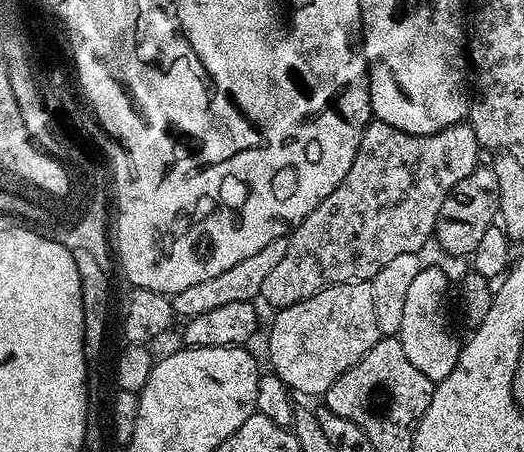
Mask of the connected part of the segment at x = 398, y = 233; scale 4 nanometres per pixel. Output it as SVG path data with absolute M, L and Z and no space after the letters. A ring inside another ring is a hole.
M373 119L364 128L360 145L354 154L354 162L350 166L350 170L346 170L346 178L342 178L340 185L329 196L322 198L322 202L318 202L318 206L314 210L310 210L310 214L306 214L306 218L301 224L295 225L291 229L292 236L289 235L287 237L286 255L279 260L278 266L274 266L274 271L266 277L266 282L262 282L259 299L261 301L265 300L272 307L272 310L289 308L306 298L314 298L314 294L318 294L323 288L329 288L335 284L371 282L378 274L378 270L382 270L382 266L386 266L386 262L391 262L393 258L398 258L402 254L423 253L423 248L427 246L428 239L431 238L432 231L435 230L436 223L440 220L440 211L443 210L444 203L447 200L449 203L450 197L455 193L458 182L462 182L462 178L466 178L481 163L480 155L482 155L482 149L478 138L474 134L471 123L461 122L452 124L449 128L444 128L440 132L435 132L429 136L419 136L418 134L407 133L406 130L398 130L381 120Z

